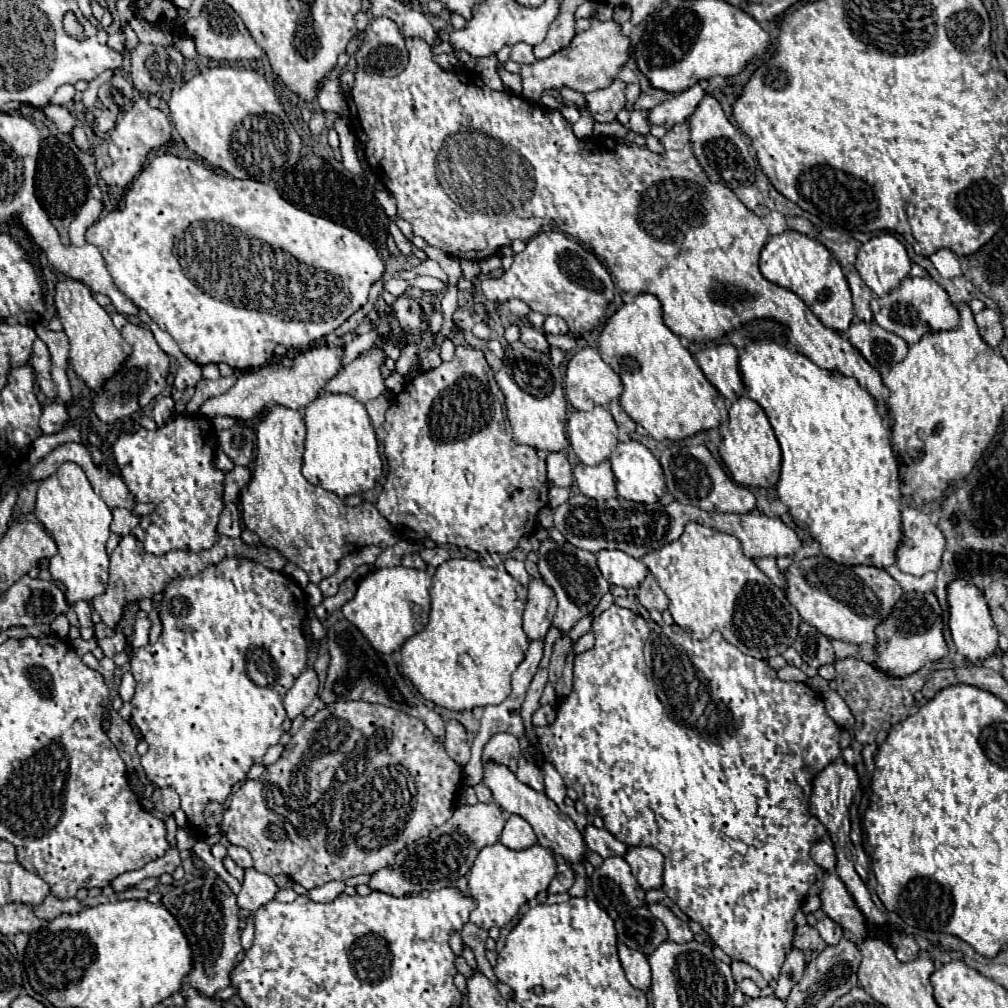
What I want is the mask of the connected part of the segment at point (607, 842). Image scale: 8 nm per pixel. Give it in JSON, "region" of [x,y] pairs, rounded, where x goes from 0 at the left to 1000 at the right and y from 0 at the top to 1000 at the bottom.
{"region":[[[584,818],[580,822],[578,832],[580,832],[582,842],[594,846],[598,852],[608,850],[608,848],[620,848],[620,844],[622,844],[622,838],[612,834],[602,822],[594,822],[590,818]]]}

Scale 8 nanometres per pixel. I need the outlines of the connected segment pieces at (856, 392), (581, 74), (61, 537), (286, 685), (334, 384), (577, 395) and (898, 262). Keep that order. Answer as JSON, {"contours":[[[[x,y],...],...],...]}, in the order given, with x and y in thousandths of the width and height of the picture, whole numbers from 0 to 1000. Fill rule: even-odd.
{"contours":[[[[747,338],[733,354],[741,394],[757,404],[775,441],[775,473],[771,493],[781,501],[791,519],[799,519],[813,539],[816,553],[832,561],[864,561],[880,564],[888,561],[888,545],[896,537],[894,487],[890,455],[884,445],[882,426],[868,396],[846,374],[818,368],[805,356],[769,338]]],[[[588,15],[586,29],[572,33],[568,41],[564,43],[564,47],[549,53],[543,59],[531,61],[527,64],[515,64],[511,61],[503,61],[503,70],[513,72],[517,76],[517,84],[519,84],[517,94],[527,102],[535,102],[535,96],[545,88],[555,90],[557,86],[564,86],[574,92],[584,92],[584,90],[604,86],[612,70],[622,61],[622,49],[624,49],[624,39],[616,35],[614,25],[610,21],[594,21]]],[[[63,459],[57,469],[41,479],[37,487],[35,513],[57,539],[59,549],[49,555],[49,568],[64,582],[64,594],[68,600],[90,596],[98,588],[104,588],[108,572],[108,551],[104,547],[104,539],[110,529],[110,507],[92,487],[78,461]]],[[[221,555],[215,561],[207,561],[197,572],[172,574],[164,582],[160,604],[158,604],[162,628],[160,628],[156,638],[144,640],[144,642],[132,646],[132,650],[130,650],[130,668],[136,676],[136,684],[134,684],[134,689],[130,693],[130,699],[132,699],[130,717],[136,719],[142,735],[146,735],[146,739],[148,739],[148,745],[140,751],[140,759],[144,763],[146,773],[152,779],[170,781],[178,787],[180,803],[184,805],[188,820],[195,832],[203,830],[203,822],[205,822],[205,816],[201,811],[203,801],[211,795],[221,797],[227,791],[231,779],[237,777],[239,773],[245,773],[245,765],[249,763],[249,759],[259,757],[263,745],[269,739],[277,737],[277,731],[281,727],[279,717],[283,713],[281,691],[289,684],[289,680],[293,678],[297,668],[303,664],[303,656],[305,656],[305,638],[303,638],[303,632],[299,628],[303,610],[305,610],[305,598],[301,596],[301,584],[289,572],[285,572],[277,566],[269,566],[269,564],[265,564],[253,557],[247,557],[247,555],[239,555],[239,559],[237,559],[237,555]]],[[[368,348],[366,352],[354,354],[346,362],[342,362],[322,384],[322,390],[344,390],[352,394],[356,400],[364,400],[380,392],[382,380],[376,370],[376,364],[382,358],[380,348]]],[[[578,344],[574,346],[563,360],[563,370],[561,370],[561,392],[564,400],[574,406],[574,408],[586,408],[590,402],[602,404],[606,396],[612,396],[618,388],[614,372],[596,356],[592,346]]],[[[876,231],[854,243],[848,267],[860,285],[876,295],[902,273],[904,259],[898,245],[886,233]]]]}

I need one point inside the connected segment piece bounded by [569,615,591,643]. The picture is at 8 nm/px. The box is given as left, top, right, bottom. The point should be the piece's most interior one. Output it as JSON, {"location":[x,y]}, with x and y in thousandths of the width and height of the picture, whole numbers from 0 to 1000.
{"location":[579,620]}

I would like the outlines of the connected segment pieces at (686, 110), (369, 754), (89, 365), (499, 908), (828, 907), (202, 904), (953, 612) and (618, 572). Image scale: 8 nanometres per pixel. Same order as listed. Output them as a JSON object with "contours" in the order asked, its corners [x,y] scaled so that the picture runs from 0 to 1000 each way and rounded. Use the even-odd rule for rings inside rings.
{"contours":[[[[699,80],[691,82],[689,86],[672,92],[670,96],[654,102],[652,106],[648,106],[642,114],[644,124],[658,124],[660,128],[666,128],[672,122],[678,122],[684,118],[684,114],[689,110],[689,106],[693,104],[693,100],[699,94]]],[[[334,695],[334,697],[322,699],[311,711],[303,713],[303,719],[283,739],[283,745],[279,747],[277,755],[267,759],[257,773],[241,777],[241,781],[229,791],[227,801],[221,807],[219,824],[229,834],[229,838],[243,840],[249,846],[255,864],[265,866],[269,870],[285,868],[289,874],[297,876],[299,880],[311,882],[311,880],[318,880],[326,874],[342,874],[342,872],[358,868],[358,866],[370,868],[376,862],[380,862],[384,858],[390,858],[392,848],[402,838],[426,828],[430,822],[434,822],[436,818],[439,818],[447,811],[457,775],[459,775],[457,761],[441,747],[441,741],[436,735],[430,733],[426,723],[420,721],[420,715],[416,715],[416,713],[412,713],[412,711],[400,707],[400,705],[384,703],[382,699],[368,699],[368,697],[362,697],[362,695]]],[[[64,277],[64,279],[57,281],[55,289],[57,289],[55,305],[57,305],[59,316],[63,320],[63,328],[66,330],[68,342],[70,342],[68,358],[70,358],[74,370],[82,376],[82,380],[90,388],[96,390],[98,386],[102,386],[106,376],[110,376],[122,364],[122,360],[126,358],[126,354],[130,352],[132,346],[114,326],[106,309],[92,297],[92,291],[88,289],[88,285],[84,285],[78,279]]],[[[491,836],[477,842],[465,866],[465,884],[473,896],[473,900],[467,904],[467,916],[481,924],[503,918],[515,906],[515,900],[521,894],[545,880],[547,872],[551,870],[551,860],[549,846],[537,838],[509,844],[497,836]]],[[[816,866],[816,880],[813,886],[814,904],[832,916],[836,922],[842,922],[850,932],[858,932],[862,928],[856,908],[852,906],[848,894],[840,886],[836,874],[830,868]]],[[[207,868],[176,878],[174,882],[162,888],[160,898],[178,914],[191,945],[191,961],[188,963],[184,973],[203,989],[211,991],[213,985],[229,977],[229,963],[233,959],[235,947],[239,945],[235,920],[237,900],[233,888],[215,868]]],[[[945,574],[939,580],[939,598],[941,598],[941,624],[943,624],[949,646],[965,658],[987,650],[989,624],[987,624],[987,618],[981,610],[981,602],[975,592],[975,586],[955,574]]],[[[598,545],[598,547],[592,547],[590,553],[592,553],[594,566],[606,580],[632,584],[642,570],[642,563],[634,555],[628,555],[626,551],[614,545],[608,545],[608,547]]]]}

